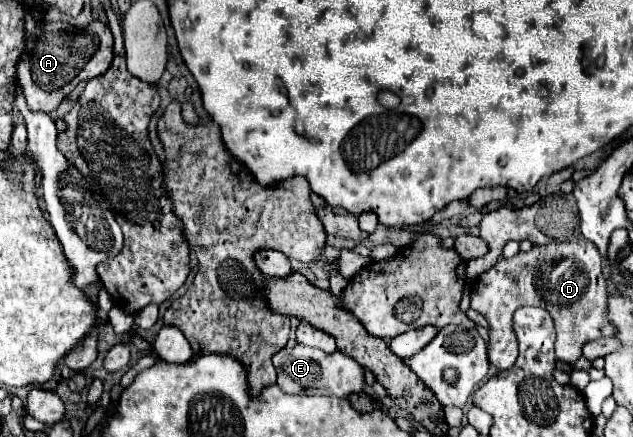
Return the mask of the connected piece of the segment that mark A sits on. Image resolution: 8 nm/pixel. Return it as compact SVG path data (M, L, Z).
M90 22L86 28L74 28L70 24L54 24L54 26L58 26L60 32L42 30L38 34L38 38L34 40L34 44L22 50L22 56L20 56L18 64L16 64L18 86L22 88L22 94L24 94L26 104L28 104L30 110L52 112L78 86L78 82L92 80L94 76L106 72L110 62L112 62L112 32L110 32L110 28L106 24Z

